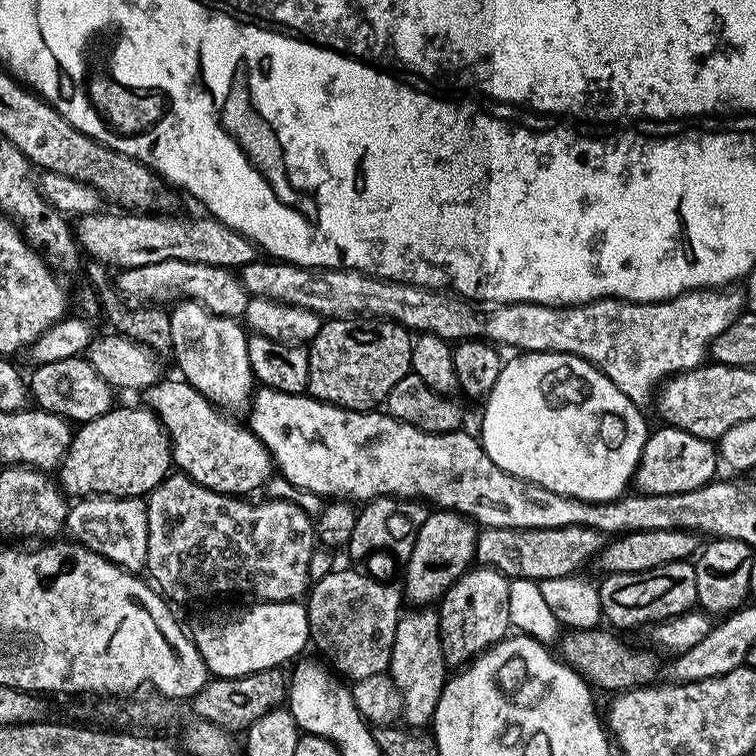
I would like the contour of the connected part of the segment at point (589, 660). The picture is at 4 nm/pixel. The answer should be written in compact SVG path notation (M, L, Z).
M600 626L567 629L558 640L559 659L579 676L583 676L589 685L597 689L605 688L608 694L619 694L629 688L651 685L657 679L656 671L660 668L661 657L651 647L631 648L626 641L616 637L619 635L615 631L603 632L602 629Z

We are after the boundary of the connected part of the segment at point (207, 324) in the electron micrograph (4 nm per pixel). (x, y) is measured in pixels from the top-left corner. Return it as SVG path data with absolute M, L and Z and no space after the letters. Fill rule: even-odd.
M180 300L171 309L170 312L170 334L172 335L172 350L170 353L171 359L176 359L176 364L180 367L179 375L183 379L187 380L188 383L194 385L203 396L208 399L212 404L215 404L217 408L221 410L232 410L228 408L241 408L241 410L247 409L249 407L250 401L254 395L254 377L252 371L250 370L250 358L248 357L248 337L249 333L246 331L243 323L239 319L233 318L231 316L219 316L214 314L210 310L206 310L198 302L193 300Z

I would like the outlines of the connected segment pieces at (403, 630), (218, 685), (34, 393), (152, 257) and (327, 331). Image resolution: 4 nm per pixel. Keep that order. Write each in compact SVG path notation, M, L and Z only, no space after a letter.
M420 606L401 615L398 630L394 630L394 650L387 673L400 692L400 714L408 726L431 725L438 698L450 676L444 663L440 641L440 614L435 607Z
M279 667L264 669L261 672L250 673L249 676L242 677L222 677L220 679L209 679L204 685L202 691L197 696L191 697L190 705L192 704L192 716L198 720L205 720L219 728L225 728L227 732L236 734L238 730L246 730L254 722L266 714L270 710L281 707L286 700L286 676Z
M83 355L62 358L62 362L38 364L31 370L30 396L35 407L45 408L69 422L93 420L106 414L114 406L113 388L106 382L106 378L102 378L102 374L98 374L98 370L94 370L94 366L90 366Z
M101 210L77 216L74 220L74 235L81 249L91 259L113 269L116 267L116 270L154 266L154 262L171 260L202 262L239 270L258 258L258 249L252 241L207 214L200 214L197 220L191 220L188 216L168 216L172 214L119 213Z
M325 319L318 334L307 345L310 362L307 395L355 412L379 409L387 401L390 390L394 390L394 386L412 371L413 339L413 333L392 320Z

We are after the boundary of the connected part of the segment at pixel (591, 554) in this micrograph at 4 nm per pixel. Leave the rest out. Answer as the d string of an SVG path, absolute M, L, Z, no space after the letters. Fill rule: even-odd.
M558 526L557 528L485 528L476 537L477 565L498 570L513 580L534 581L577 575L584 563L595 561L606 543L605 533L590 526Z

